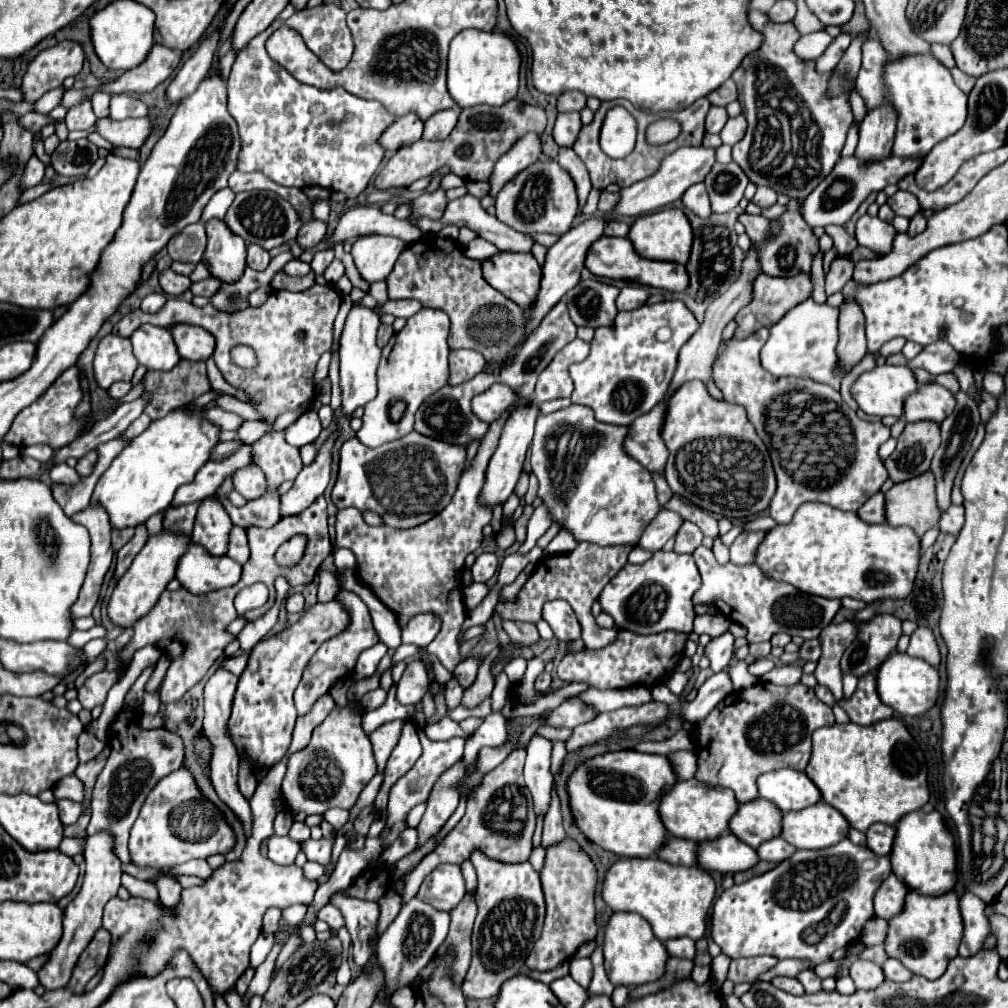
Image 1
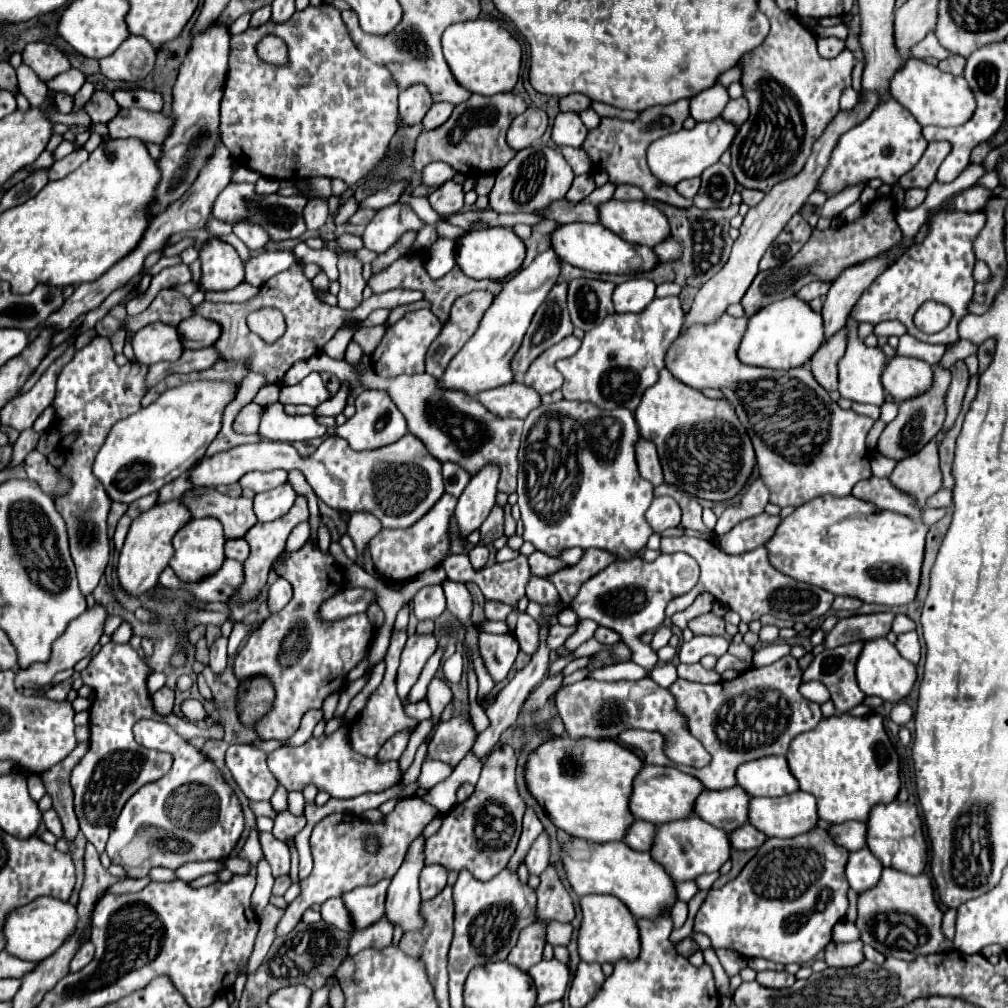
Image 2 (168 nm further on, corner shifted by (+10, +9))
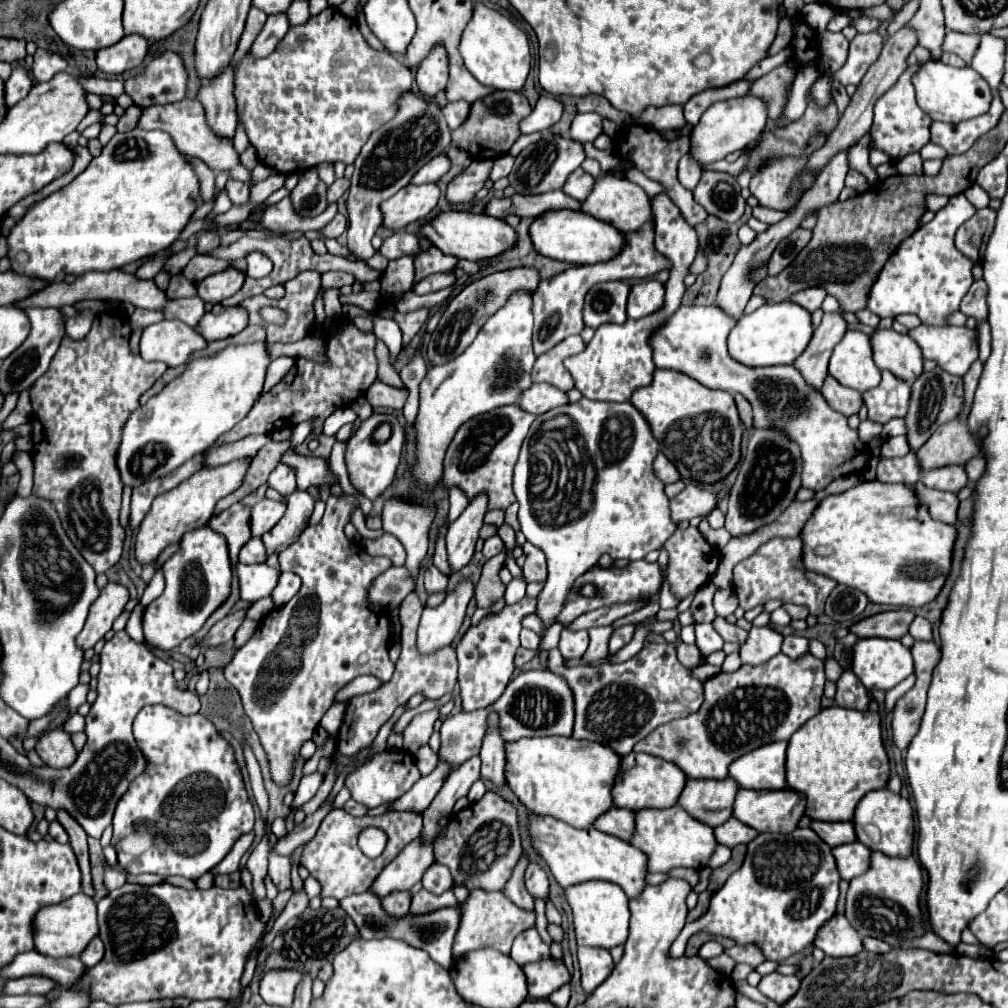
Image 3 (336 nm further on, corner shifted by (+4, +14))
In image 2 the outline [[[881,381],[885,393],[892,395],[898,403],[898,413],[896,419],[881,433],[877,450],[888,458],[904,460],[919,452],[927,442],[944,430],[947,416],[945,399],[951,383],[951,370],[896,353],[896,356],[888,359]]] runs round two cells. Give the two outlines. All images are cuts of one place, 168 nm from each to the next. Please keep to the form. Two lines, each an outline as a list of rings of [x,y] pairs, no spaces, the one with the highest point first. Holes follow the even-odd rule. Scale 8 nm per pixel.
[[[896,353],[888,359],[882,371],[882,387],[885,393],[895,398],[896,403],[914,398],[932,386],[933,367],[924,360]]]
[[[934,366],[932,386],[929,386],[929,390],[926,390],[924,394],[898,403],[896,419],[884,428],[878,440],[877,450],[888,458],[900,461],[916,454],[927,442],[937,437],[937,434],[944,430],[947,416],[945,399],[950,383],[951,370]]]

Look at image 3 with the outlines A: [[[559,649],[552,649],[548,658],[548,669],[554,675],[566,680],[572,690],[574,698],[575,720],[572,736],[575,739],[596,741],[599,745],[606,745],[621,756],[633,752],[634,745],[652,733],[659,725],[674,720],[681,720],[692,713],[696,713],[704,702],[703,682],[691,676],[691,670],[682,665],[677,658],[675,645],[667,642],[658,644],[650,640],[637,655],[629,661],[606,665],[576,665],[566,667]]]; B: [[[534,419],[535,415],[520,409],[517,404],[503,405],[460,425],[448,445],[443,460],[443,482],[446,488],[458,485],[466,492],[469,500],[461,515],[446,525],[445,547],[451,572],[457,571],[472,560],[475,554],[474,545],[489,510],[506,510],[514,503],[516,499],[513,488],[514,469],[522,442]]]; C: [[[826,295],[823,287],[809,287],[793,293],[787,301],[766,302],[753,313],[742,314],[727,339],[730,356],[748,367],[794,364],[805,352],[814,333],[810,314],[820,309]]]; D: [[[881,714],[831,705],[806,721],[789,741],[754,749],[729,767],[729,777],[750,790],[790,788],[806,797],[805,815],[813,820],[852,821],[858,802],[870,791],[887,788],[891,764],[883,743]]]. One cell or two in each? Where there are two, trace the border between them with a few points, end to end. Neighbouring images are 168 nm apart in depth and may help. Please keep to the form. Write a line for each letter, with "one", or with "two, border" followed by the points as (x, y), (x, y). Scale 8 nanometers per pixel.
A: one
B: two, border (469, 500), (482, 491), (488, 498), (487, 507), (489, 509)
C: two, border (788, 300), (797, 302), (810, 313)
D: two, border (787, 742), (785, 750), (785, 780), (787, 787)

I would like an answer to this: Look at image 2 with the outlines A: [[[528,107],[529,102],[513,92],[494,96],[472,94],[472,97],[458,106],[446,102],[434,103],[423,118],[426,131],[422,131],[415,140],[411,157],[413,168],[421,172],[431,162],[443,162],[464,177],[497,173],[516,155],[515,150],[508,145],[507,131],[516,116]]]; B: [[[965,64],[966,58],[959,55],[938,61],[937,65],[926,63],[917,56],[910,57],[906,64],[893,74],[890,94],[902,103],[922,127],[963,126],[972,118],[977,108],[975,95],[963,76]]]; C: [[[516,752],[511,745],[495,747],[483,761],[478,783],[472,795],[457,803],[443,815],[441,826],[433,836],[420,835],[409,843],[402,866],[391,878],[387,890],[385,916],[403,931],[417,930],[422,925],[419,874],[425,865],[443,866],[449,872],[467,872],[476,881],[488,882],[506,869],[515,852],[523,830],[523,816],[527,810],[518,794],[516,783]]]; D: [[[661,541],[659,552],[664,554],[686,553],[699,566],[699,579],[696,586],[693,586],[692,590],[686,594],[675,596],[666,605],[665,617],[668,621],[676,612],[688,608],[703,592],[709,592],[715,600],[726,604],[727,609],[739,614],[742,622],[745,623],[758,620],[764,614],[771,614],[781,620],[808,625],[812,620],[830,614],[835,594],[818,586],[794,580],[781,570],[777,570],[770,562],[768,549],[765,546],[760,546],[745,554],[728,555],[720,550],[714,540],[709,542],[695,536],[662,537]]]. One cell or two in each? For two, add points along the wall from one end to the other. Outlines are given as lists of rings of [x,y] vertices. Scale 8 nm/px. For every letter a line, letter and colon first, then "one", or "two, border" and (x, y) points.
A: two, border (455, 106), (442, 125), (426, 131)
B: two, border (936, 65), (954, 75), (962, 75)
C: two, border (427, 837), (424, 843), (425, 864)
D: one

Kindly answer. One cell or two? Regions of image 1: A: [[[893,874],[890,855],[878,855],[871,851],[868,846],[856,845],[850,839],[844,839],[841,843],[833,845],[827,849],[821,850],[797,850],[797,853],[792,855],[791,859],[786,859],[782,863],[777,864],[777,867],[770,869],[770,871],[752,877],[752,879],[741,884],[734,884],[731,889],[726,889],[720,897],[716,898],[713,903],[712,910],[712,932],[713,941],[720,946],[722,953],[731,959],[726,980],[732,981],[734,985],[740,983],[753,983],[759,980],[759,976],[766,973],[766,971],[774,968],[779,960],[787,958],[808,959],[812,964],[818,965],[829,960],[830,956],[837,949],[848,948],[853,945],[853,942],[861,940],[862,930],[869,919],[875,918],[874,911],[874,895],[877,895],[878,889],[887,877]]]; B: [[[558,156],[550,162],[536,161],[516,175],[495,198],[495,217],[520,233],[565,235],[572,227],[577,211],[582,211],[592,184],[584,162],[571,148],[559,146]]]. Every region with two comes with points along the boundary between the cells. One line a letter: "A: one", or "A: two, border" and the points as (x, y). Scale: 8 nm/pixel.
A: two, border (779, 959), (771, 954), (763, 954), (738, 957), (731, 960)
B: two, border (554, 160), (567, 172), (574, 183), (578, 210)

